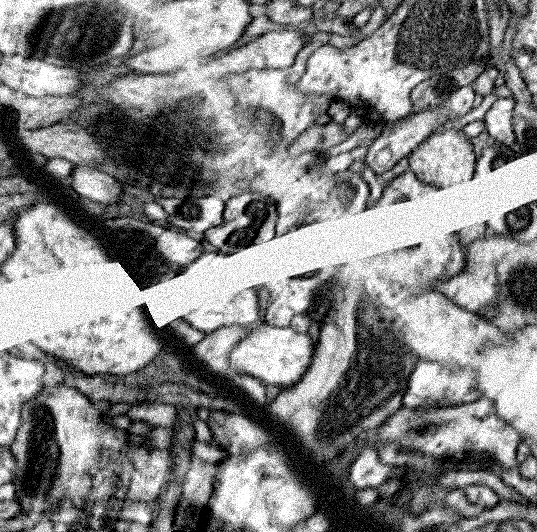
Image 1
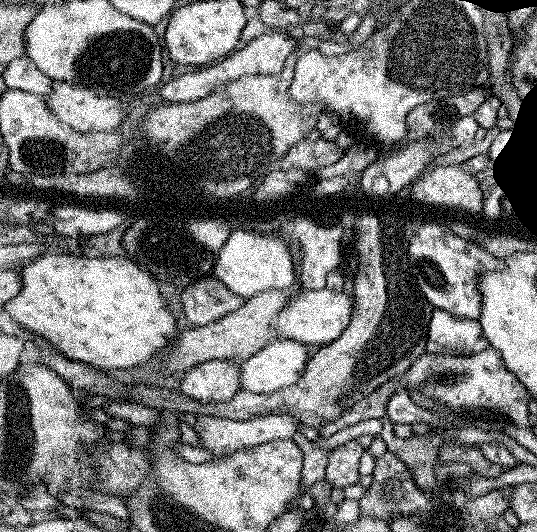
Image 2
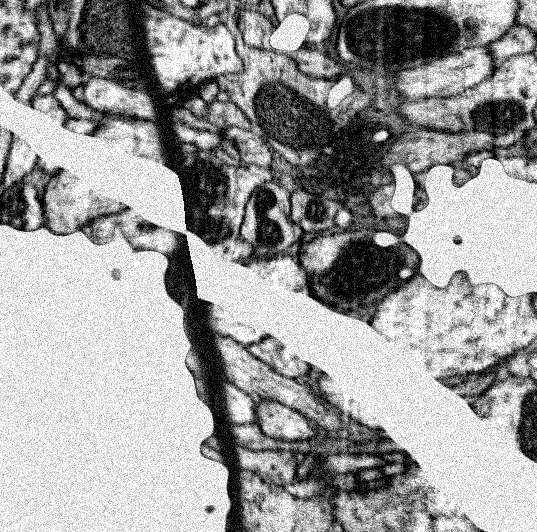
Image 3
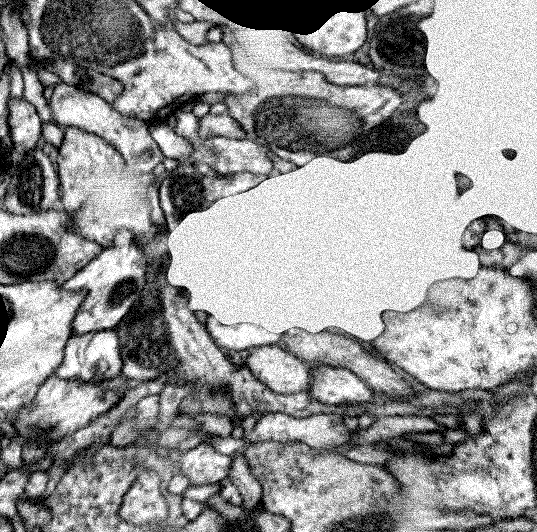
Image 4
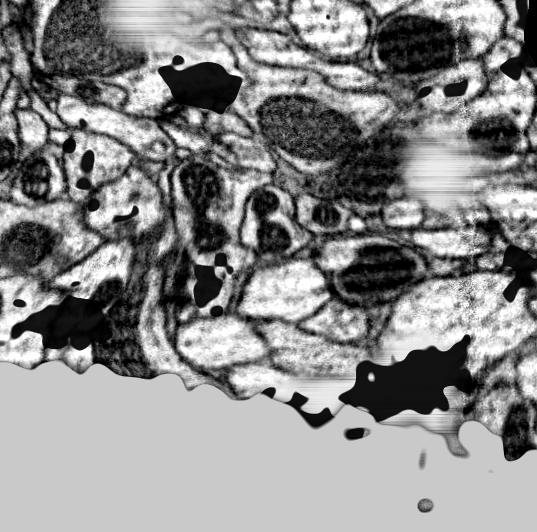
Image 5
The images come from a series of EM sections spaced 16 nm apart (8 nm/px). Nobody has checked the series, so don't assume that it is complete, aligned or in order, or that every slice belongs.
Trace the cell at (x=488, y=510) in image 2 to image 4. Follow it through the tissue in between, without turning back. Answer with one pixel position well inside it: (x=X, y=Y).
(x=32, y=515)

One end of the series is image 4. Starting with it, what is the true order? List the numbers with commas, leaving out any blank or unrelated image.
4, 5, 3, 1, 2

